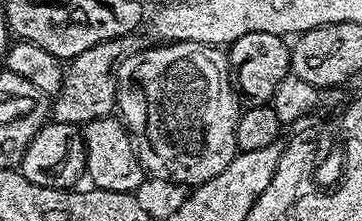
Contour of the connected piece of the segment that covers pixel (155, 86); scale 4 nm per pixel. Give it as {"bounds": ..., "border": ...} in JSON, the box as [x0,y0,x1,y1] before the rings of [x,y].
{"bounds":[116,42,240,188],"border":[[[171,42],[169,44],[154,44],[149,48],[143,48],[136,54],[131,54],[118,63],[116,77],[118,79],[118,92],[116,95],[116,110],[126,129],[130,131],[130,137],[134,140],[134,150],[138,153],[138,159],[143,170],[152,178],[167,178],[173,182],[178,182],[182,186],[193,188],[220,176],[228,164],[240,153],[236,144],[236,124],[240,113],[239,95],[232,85],[232,75],[230,73],[230,59],[225,49],[217,46],[209,46],[203,42]]]}

